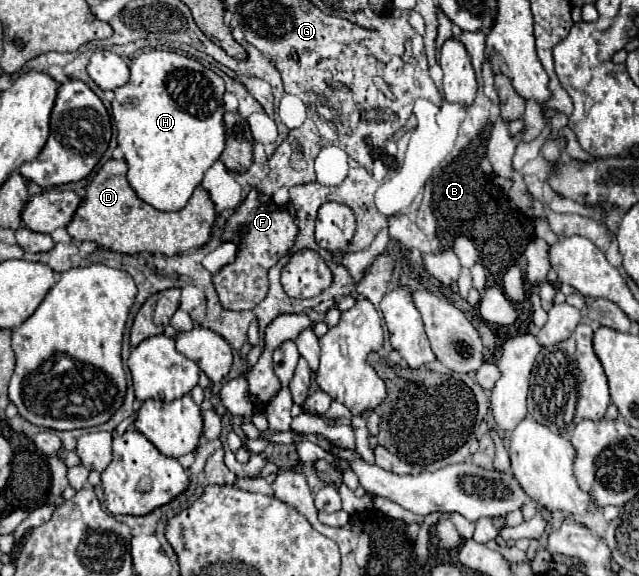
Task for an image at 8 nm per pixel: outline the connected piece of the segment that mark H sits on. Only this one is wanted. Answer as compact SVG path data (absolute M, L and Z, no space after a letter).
M147 51L131 61L131 77L127 85L115 89L113 119L117 127L117 143L127 161L127 181L139 199L161 211L177 211L185 207L193 189L201 183L205 171L219 159L225 147L223 125L223 93L225 83L199 61L175 51Z

